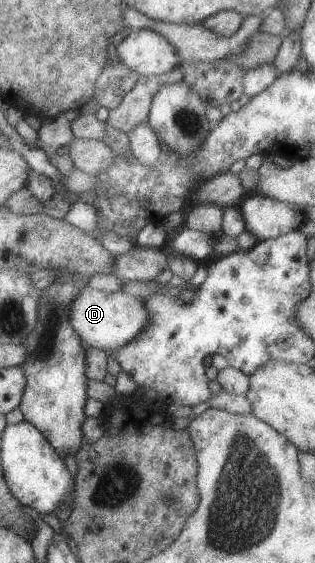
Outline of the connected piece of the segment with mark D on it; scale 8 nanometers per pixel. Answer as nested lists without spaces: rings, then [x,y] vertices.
[[[85,285],[78,298],[70,302],[70,326],[78,334],[82,343],[102,350],[109,355],[112,350],[120,350],[132,338],[138,338],[142,330],[148,326],[148,314],[141,298],[124,292],[102,292]]]

